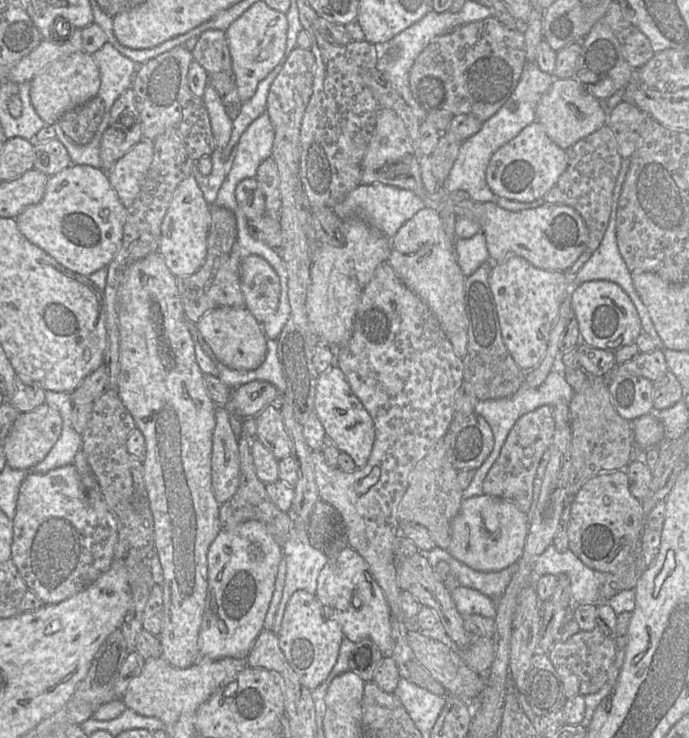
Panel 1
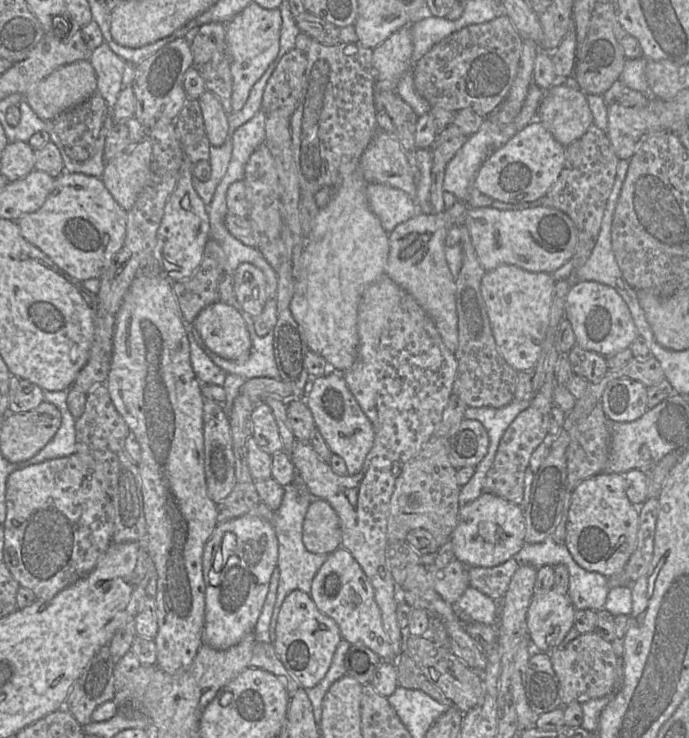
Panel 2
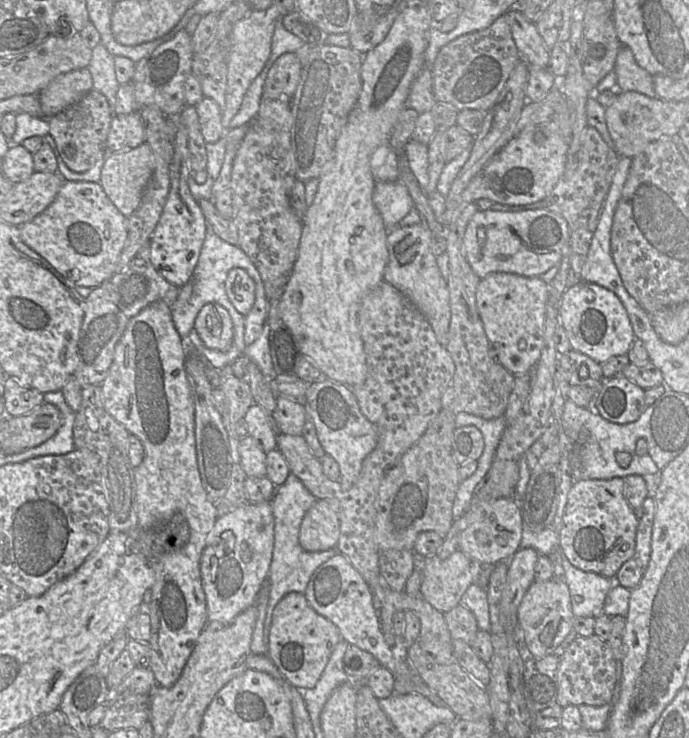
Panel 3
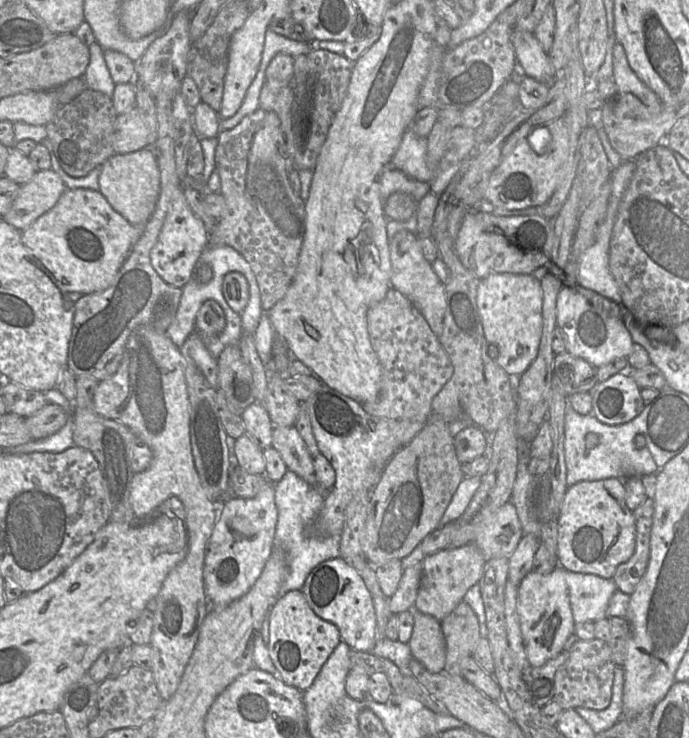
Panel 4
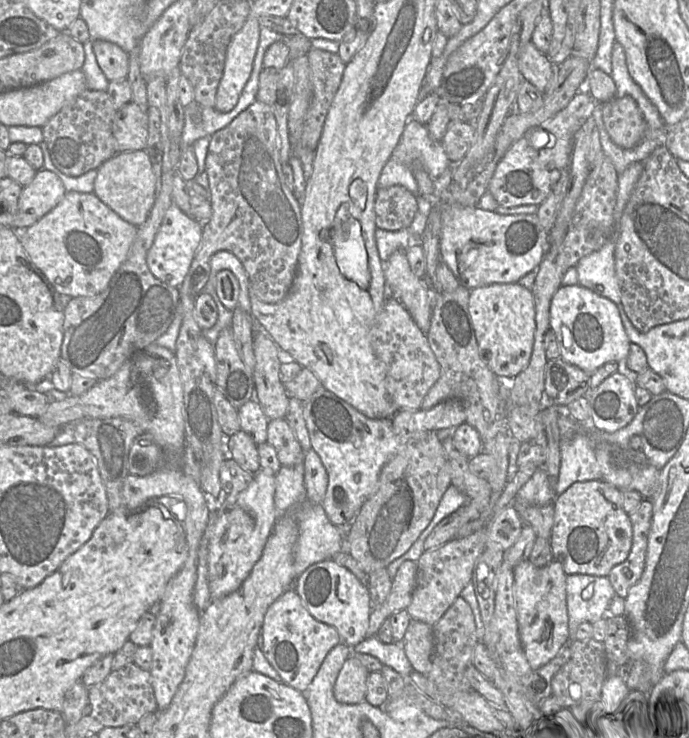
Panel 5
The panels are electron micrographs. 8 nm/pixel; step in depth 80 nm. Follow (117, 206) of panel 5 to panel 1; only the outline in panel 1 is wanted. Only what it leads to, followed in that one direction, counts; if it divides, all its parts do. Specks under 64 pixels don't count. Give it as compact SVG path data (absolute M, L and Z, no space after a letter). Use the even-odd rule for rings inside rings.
M142 139L107 172L112 187L125 208L137 197L153 159L153 142Z

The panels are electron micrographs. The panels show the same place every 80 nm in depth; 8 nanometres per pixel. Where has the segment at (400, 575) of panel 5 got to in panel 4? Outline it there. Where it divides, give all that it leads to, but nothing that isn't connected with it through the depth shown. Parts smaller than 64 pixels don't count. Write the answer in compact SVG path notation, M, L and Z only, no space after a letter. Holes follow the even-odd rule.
M422 563L404 569L396 592L389 598L389 609L393 615L410 610L416 601Z

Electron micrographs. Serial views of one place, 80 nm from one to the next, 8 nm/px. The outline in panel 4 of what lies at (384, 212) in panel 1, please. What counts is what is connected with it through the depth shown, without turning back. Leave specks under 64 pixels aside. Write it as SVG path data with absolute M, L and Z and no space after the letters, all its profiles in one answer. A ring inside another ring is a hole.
M389 166L380 177L379 194L381 200L385 200L392 194L401 192L411 196L417 203L430 192L428 182L417 181L403 171Z

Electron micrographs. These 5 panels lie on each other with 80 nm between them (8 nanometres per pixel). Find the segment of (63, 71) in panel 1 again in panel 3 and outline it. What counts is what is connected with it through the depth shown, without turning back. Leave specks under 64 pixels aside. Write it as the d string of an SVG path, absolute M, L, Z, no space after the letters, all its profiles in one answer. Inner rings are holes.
M87 67L57 76L38 93L43 118L65 110L92 89L92 76Z

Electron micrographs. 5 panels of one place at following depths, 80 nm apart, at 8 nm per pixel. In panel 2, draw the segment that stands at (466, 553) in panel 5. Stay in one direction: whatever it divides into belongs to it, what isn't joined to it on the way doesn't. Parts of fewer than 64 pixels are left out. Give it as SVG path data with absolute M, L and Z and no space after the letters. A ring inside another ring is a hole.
M456 558L444 568L436 568L434 564L427 568L435 591L451 605L455 604L469 587L468 566Z

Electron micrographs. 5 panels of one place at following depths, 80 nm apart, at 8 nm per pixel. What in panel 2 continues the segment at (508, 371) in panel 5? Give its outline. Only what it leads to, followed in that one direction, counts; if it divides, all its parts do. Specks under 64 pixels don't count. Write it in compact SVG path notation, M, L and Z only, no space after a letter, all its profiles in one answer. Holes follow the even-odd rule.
M509 264L486 272L482 278L481 294L497 347L505 361L518 372L532 369L541 355L555 284L549 273L530 272Z

